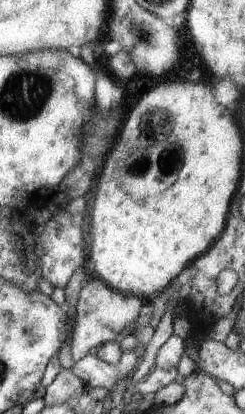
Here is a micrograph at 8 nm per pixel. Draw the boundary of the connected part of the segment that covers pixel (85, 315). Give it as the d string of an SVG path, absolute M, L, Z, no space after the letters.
M92 278L82 286L76 307L74 308L74 327L71 337L71 354L74 362L90 354L92 348L98 348L108 342L120 343L125 336L134 331L140 317L144 301L137 295L126 295L113 290L100 278Z

